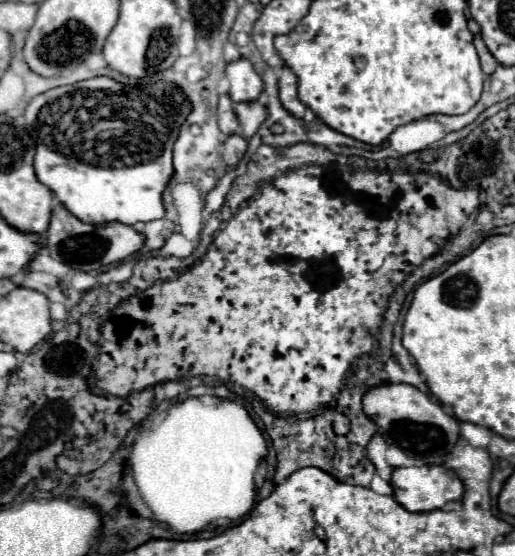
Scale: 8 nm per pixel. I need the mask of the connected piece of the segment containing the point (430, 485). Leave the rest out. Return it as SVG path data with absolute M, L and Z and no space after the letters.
M420 465L400 467L392 473L390 485L394 487L394 499L408 511L434 511L442 509L450 501L458 501L464 495L464 483L460 477L444 465Z

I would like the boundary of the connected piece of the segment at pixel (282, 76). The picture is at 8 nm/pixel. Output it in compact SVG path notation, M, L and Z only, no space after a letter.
M282 67L278 71L278 87L280 87L280 101L282 105L298 119L302 119L306 105L298 99L298 77L288 69Z

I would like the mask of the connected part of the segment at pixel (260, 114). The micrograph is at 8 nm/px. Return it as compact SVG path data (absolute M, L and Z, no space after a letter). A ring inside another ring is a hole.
M260 101L236 103L234 111L236 111L238 121L240 121L242 137L246 137L246 139L250 139L258 131L258 127L266 121L266 117L268 117L268 109Z

